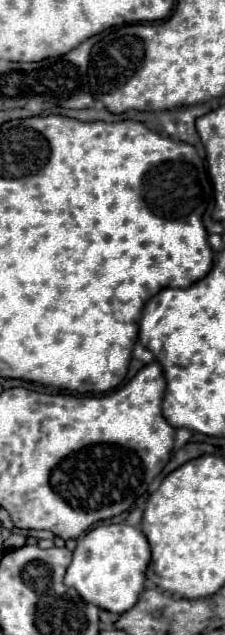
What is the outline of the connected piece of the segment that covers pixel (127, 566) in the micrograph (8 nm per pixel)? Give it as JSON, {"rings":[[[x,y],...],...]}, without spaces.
{"rings":[[[101,524],[77,540],[73,560],[65,574],[65,584],[75,588],[83,600],[123,614],[135,606],[145,584],[145,570],[151,560],[147,538],[129,524]]]}

